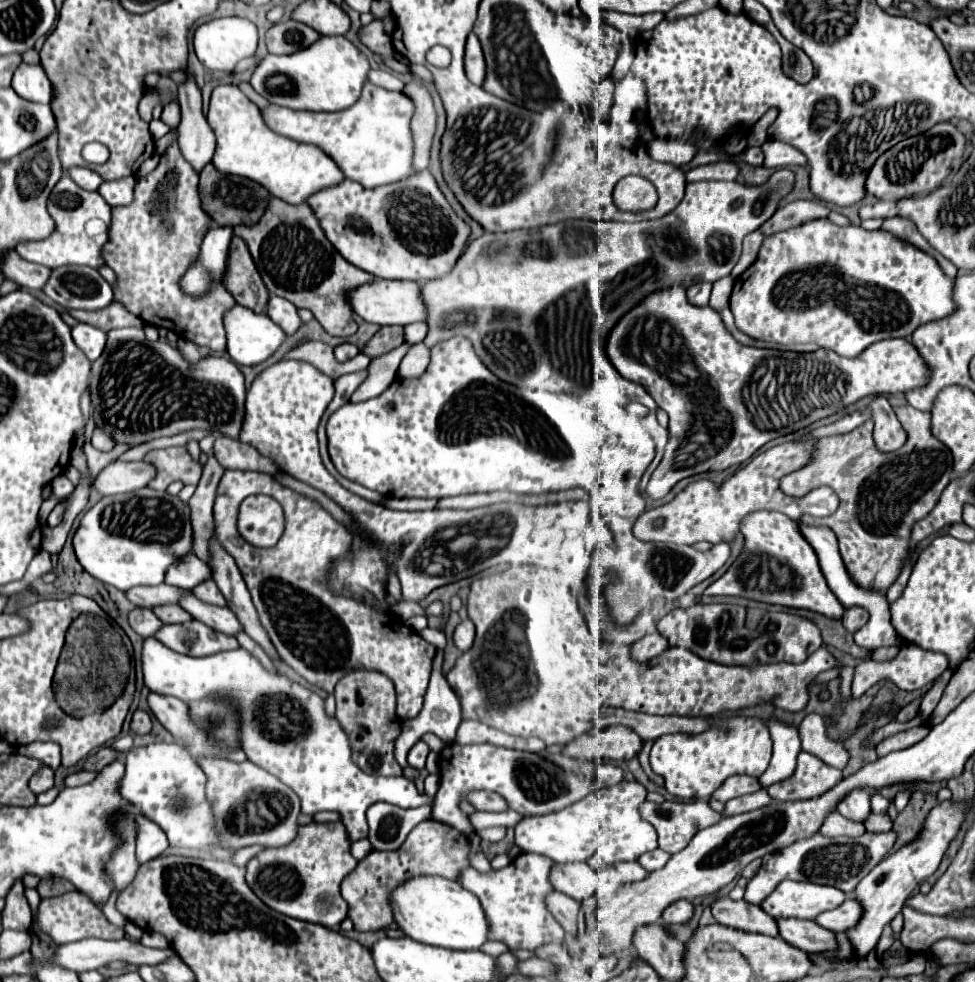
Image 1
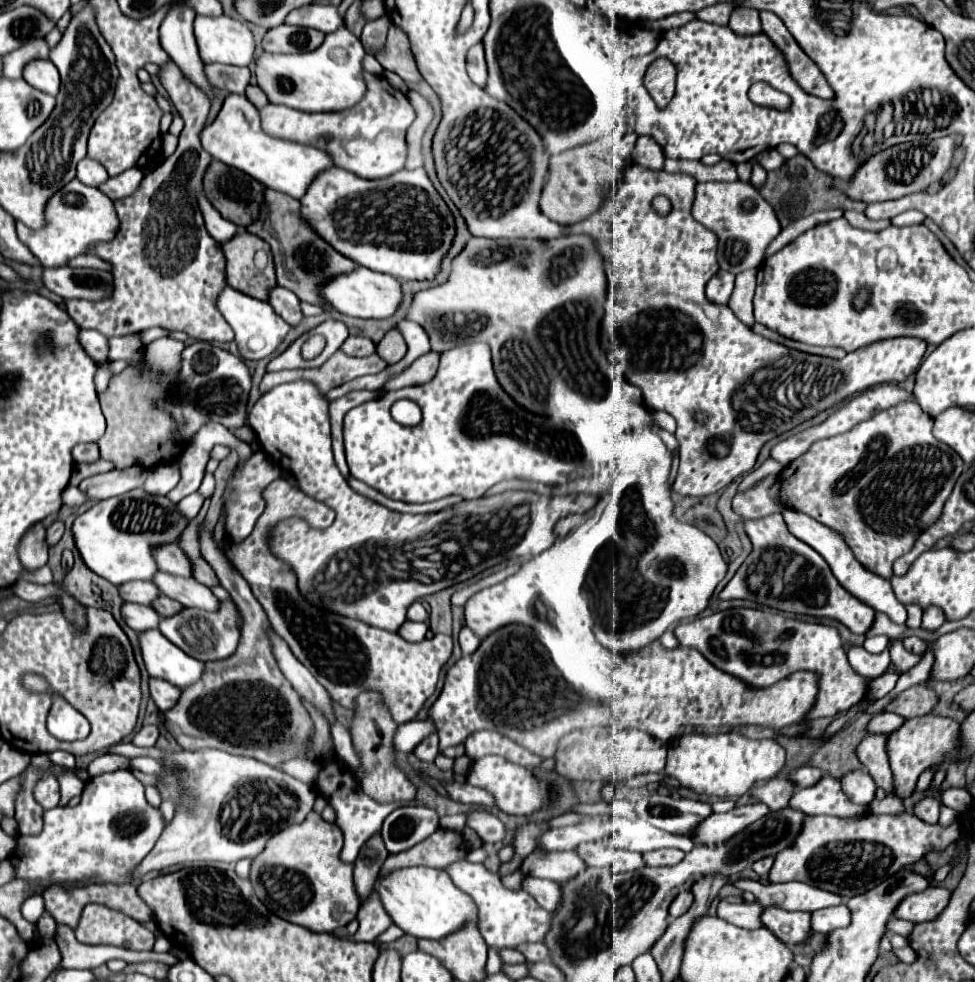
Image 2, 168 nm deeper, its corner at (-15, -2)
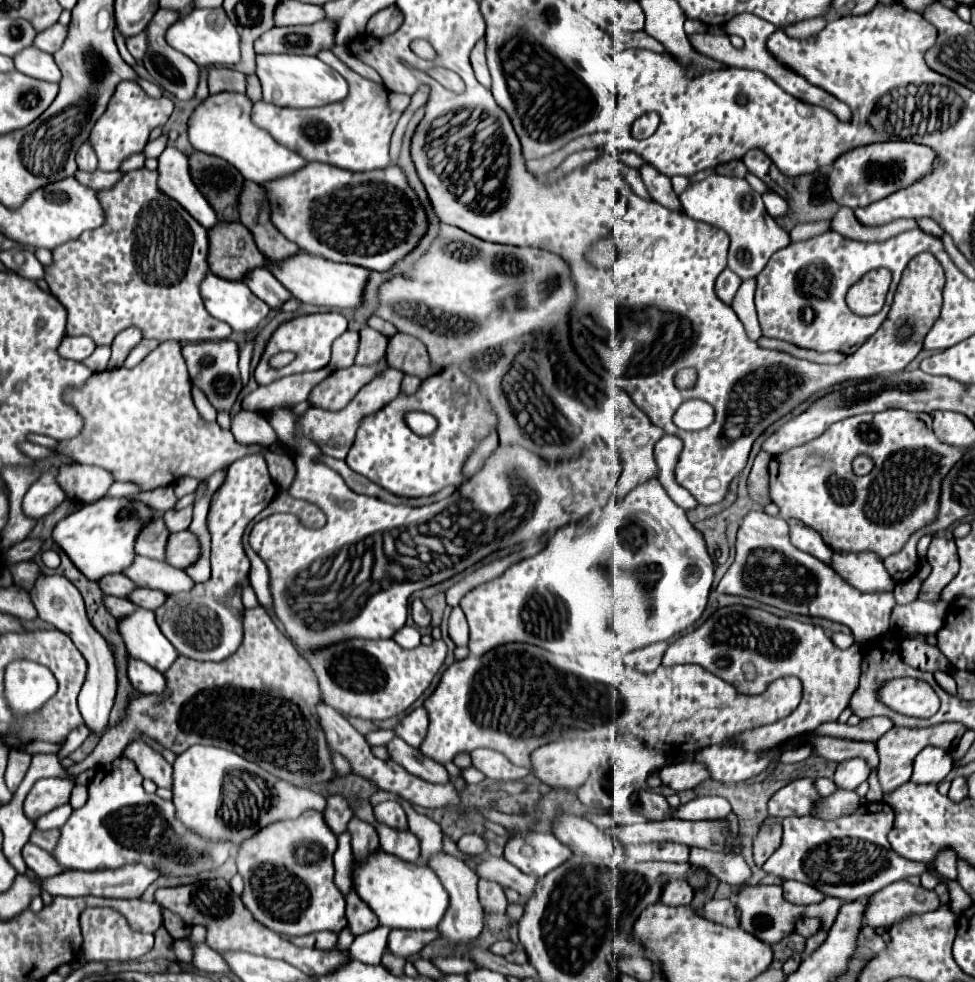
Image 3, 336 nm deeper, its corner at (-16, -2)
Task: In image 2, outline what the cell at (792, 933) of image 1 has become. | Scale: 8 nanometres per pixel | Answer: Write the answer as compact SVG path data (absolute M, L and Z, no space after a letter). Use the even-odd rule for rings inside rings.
M767 907L763 911L763 925L771 929L785 945L797 945L814 934L809 926L811 914Z

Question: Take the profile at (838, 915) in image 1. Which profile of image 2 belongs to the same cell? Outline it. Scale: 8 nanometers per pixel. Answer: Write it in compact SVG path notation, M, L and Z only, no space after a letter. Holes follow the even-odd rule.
M847 905L819 909L813 913L813 919L811 919L811 927L817 933L831 933L835 929L847 927L849 923L851 923L851 911Z

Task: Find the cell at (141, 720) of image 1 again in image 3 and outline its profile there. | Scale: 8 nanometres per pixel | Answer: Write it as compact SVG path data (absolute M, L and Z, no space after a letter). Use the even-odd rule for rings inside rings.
M132 741L124 749L124 755L128 759L136 761L142 777L152 779L158 787L172 789L172 765L168 765L164 761L164 757L160 753L156 753L154 749L150 749L144 741Z

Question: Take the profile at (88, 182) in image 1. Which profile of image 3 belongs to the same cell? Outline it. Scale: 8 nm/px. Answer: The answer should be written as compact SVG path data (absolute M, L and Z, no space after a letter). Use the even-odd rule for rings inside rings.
M86 141L86 143L78 149L78 153L76 153L76 163L78 163L78 167L84 169L84 171L96 171L96 163L98 163L98 161L96 161L96 153L94 153L90 141Z

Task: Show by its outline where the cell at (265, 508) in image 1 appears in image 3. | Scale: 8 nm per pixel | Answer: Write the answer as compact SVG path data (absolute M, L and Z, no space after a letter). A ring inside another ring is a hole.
M248 455L248 457L244 457L244 459L238 459L238 461L234 461L234 465L228 469L228 475L226 475L226 481L212 493L212 497L210 497L210 511L208 511L208 531L212 531L210 535L212 535L212 577L208 579L208 581L204 581L204 583L196 583L190 591L184 591L184 593L176 593L176 595L168 595L166 597L166 601L164 601L164 605L160 607L160 609L156 609L156 621L158 621L158 625L160 625L160 629L162 629L162 633L166 635L166 639L176 647L176 651L178 651L178 655L180 657L188 657L188 659L194 659L194 661L222 661L222 659L226 659L226 657L230 657L238 647L240 647L240 643L242 643L242 619L244 619L244 605L242 605L242 589L246 587L246 585L250 585L250 581L248 581L248 571L250 571L250 561L244 551L242 544L242 535L244 535L244 529L246 529L246 525L274 499L274 495L278 493L278 485L276 485L276 489L272 487L272 477L270 477L270 473L268 473L268 467L266 467L266 461L264 461L264 457L260 457L260 455Z

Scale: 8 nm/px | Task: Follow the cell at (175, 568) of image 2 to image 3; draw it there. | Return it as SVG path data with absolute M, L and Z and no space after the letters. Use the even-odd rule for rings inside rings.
M156 517L148 525L144 525L144 529L140 529L140 533L136 537L134 551L138 555L152 557L152 559L162 559L164 561L164 549L166 549L168 535L170 535L170 531L166 529L164 519Z

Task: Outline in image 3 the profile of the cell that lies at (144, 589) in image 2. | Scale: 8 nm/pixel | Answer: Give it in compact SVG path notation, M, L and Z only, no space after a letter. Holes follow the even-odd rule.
M114 573L98 579L98 587L104 591L104 595L114 595L114 597L126 597L132 589L136 589L136 585L122 573Z

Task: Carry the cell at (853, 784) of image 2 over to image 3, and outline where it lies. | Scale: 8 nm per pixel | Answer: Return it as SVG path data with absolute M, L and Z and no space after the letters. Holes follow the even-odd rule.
M854 757L854 759L846 759L846 761L838 763L832 779L840 789L854 791L860 783L864 783L868 779L868 773L870 773L868 763L860 757Z

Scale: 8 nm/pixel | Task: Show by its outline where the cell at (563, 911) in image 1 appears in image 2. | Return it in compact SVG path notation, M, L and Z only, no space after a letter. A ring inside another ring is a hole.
M525 877L523 885L527 885L527 889L531 889L531 895L539 901L539 905L543 905L543 909L557 913L557 909L563 903L563 887L555 881L547 881L547 879L537 879L537 877Z

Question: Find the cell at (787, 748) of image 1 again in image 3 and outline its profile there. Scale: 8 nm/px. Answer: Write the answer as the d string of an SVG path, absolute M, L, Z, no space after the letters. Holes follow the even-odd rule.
M816 779L816 789L818 789L818 793L822 795L822 797L828 797L828 795L832 795L834 791L838 791L838 787L836 787L836 783L832 781L832 779Z

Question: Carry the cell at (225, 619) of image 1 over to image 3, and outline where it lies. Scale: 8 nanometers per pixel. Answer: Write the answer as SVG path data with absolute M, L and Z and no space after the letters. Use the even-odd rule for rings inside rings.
M136 555L132 565L122 571L128 579L132 579L138 587L148 587L148 589L158 589L166 595L180 593L192 589L194 581L182 571L166 561L158 559L148 559L142 555Z

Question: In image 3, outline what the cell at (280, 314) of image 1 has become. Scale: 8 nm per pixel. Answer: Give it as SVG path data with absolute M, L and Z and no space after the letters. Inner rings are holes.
M266 267L252 269L248 275L244 275L244 283L250 287L250 291L256 297L264 299L264 303L268 303L270 307L278 311L282 303L290 299L290 291Z

